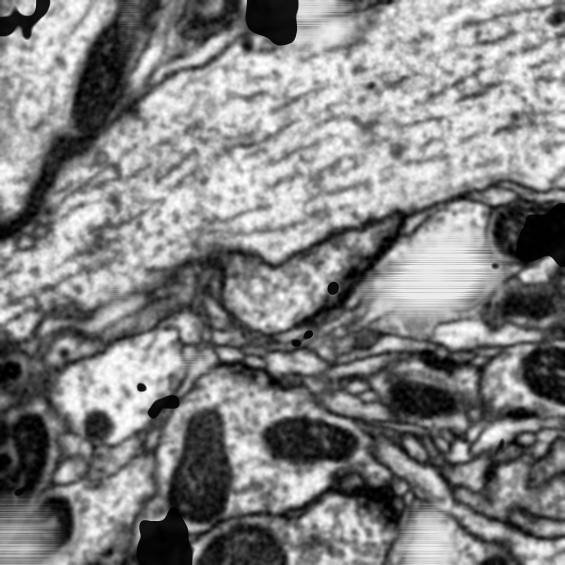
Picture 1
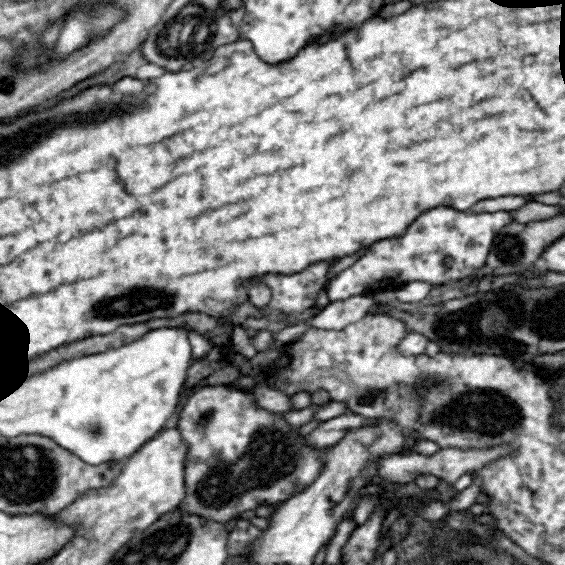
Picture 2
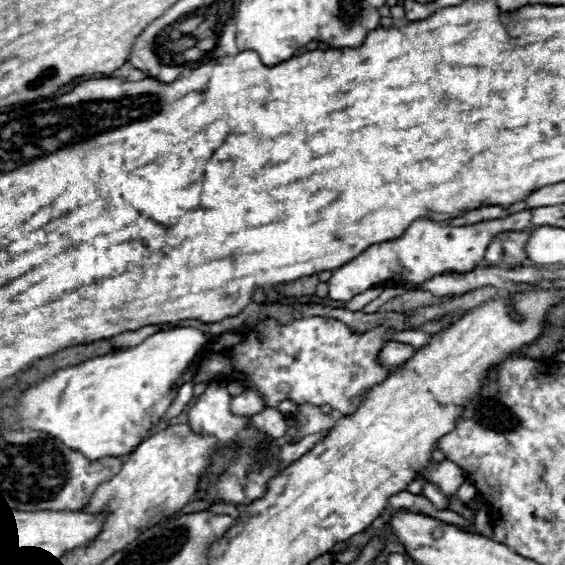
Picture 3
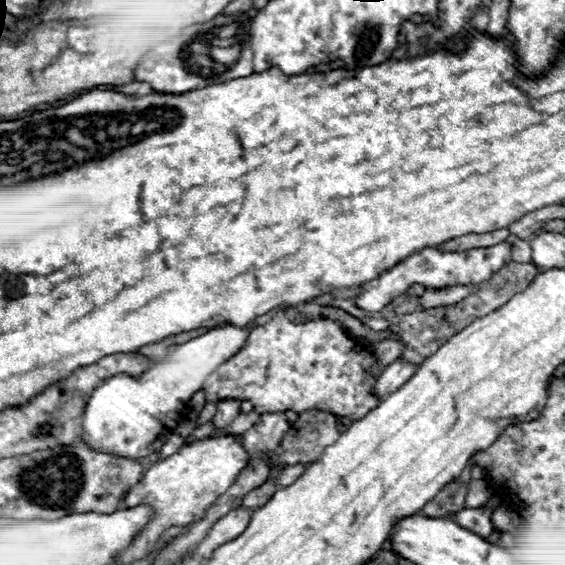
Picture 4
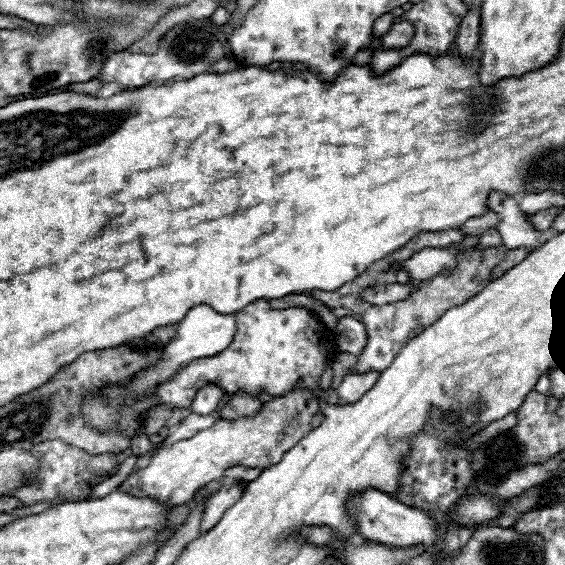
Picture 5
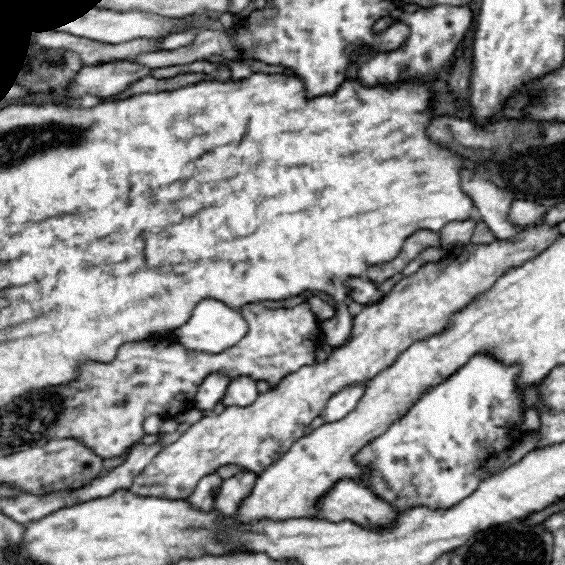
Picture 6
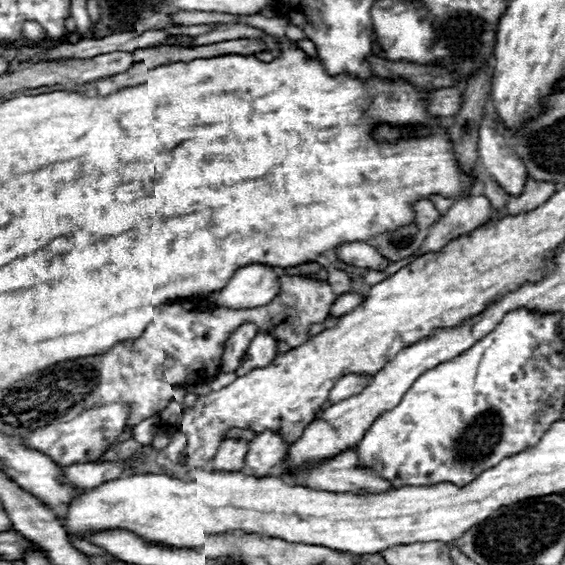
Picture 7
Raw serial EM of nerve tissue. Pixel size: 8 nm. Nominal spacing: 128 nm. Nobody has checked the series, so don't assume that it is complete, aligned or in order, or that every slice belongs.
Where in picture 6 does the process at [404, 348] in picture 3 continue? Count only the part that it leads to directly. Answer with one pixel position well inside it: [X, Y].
[347, 400]

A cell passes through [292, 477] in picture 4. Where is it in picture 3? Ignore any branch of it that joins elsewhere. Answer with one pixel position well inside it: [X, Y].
[288, 454]

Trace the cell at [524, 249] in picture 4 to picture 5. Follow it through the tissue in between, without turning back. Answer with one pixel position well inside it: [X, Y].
[492, 239]

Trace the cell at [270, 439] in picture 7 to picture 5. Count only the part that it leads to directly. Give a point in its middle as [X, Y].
[213, 511]

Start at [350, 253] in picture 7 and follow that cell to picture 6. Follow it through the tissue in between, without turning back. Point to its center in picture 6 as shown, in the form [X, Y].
[362, 291]

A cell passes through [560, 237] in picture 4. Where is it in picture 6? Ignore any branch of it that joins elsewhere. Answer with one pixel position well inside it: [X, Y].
[494, 205]

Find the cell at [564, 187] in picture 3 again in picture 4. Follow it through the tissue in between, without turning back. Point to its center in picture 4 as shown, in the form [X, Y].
[526, 227]

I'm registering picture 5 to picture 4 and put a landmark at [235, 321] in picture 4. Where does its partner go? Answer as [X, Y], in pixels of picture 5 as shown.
[215, 311]

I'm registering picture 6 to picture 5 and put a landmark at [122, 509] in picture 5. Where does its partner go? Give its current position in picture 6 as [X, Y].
[122, 509]

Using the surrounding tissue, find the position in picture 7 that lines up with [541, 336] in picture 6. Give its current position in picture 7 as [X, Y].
[564, 310]

